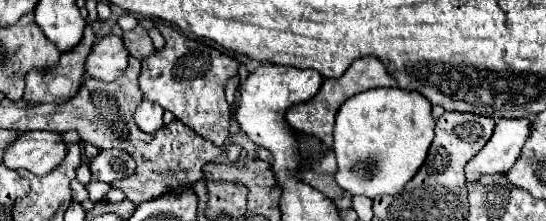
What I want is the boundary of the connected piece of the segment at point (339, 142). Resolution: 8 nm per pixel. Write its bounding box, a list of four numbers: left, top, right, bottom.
[334,88,434,198]

